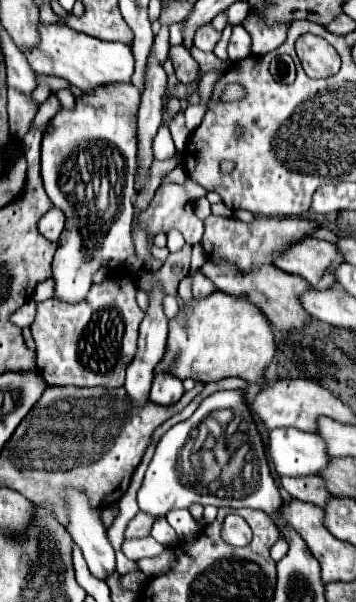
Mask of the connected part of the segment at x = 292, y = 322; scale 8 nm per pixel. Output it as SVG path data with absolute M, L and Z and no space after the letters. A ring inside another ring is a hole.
M209 261L203 267L199 267L199 271L203 275L207 275L207 279L213 281L215 289L227 291L233 295L251 297L251 301L267 315L267 319L277 329L303 329L305 325L309 325L313 321L311 315L303 309L303 305L299 305L299 297L307 289L311 289L311 285L307 281L303 281L303 277L299 277L299 275L289 275L289 273L277 269L275 265L265 265L253 273L241 273L235 265L229 265L229 263L213 265Z

